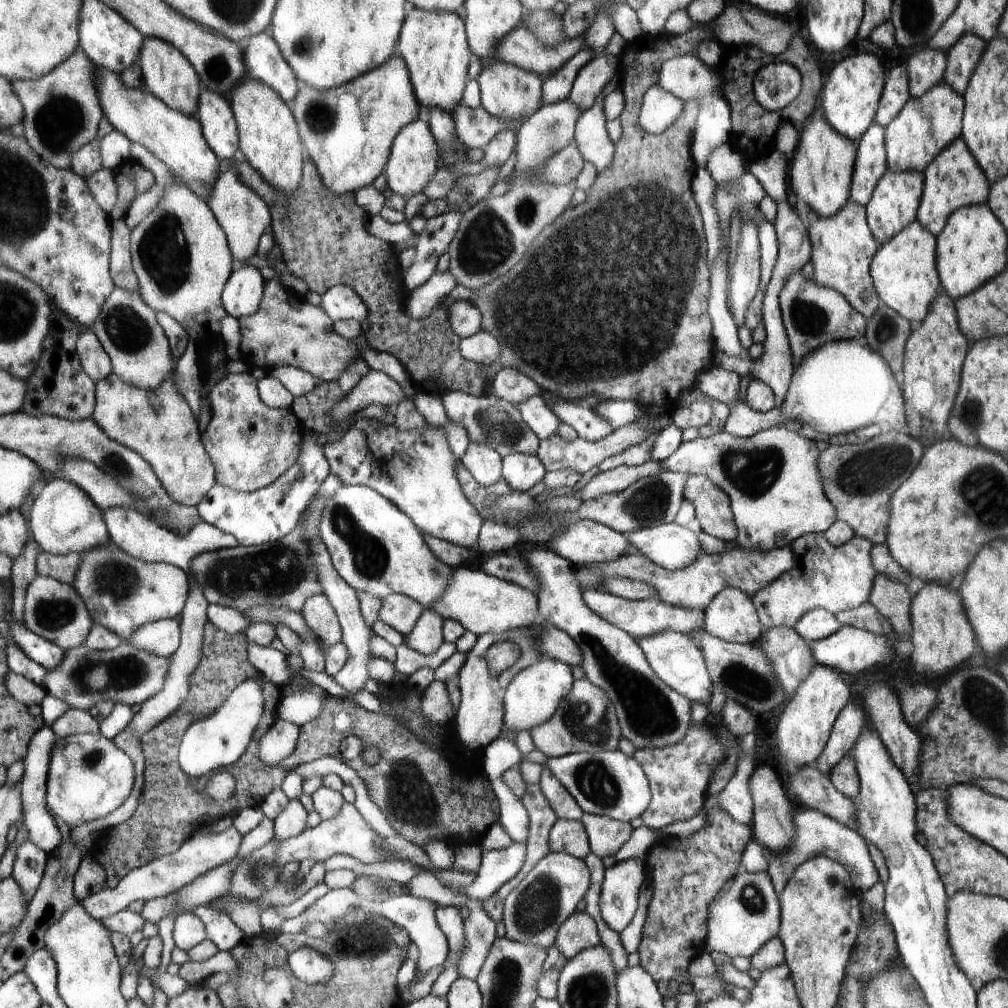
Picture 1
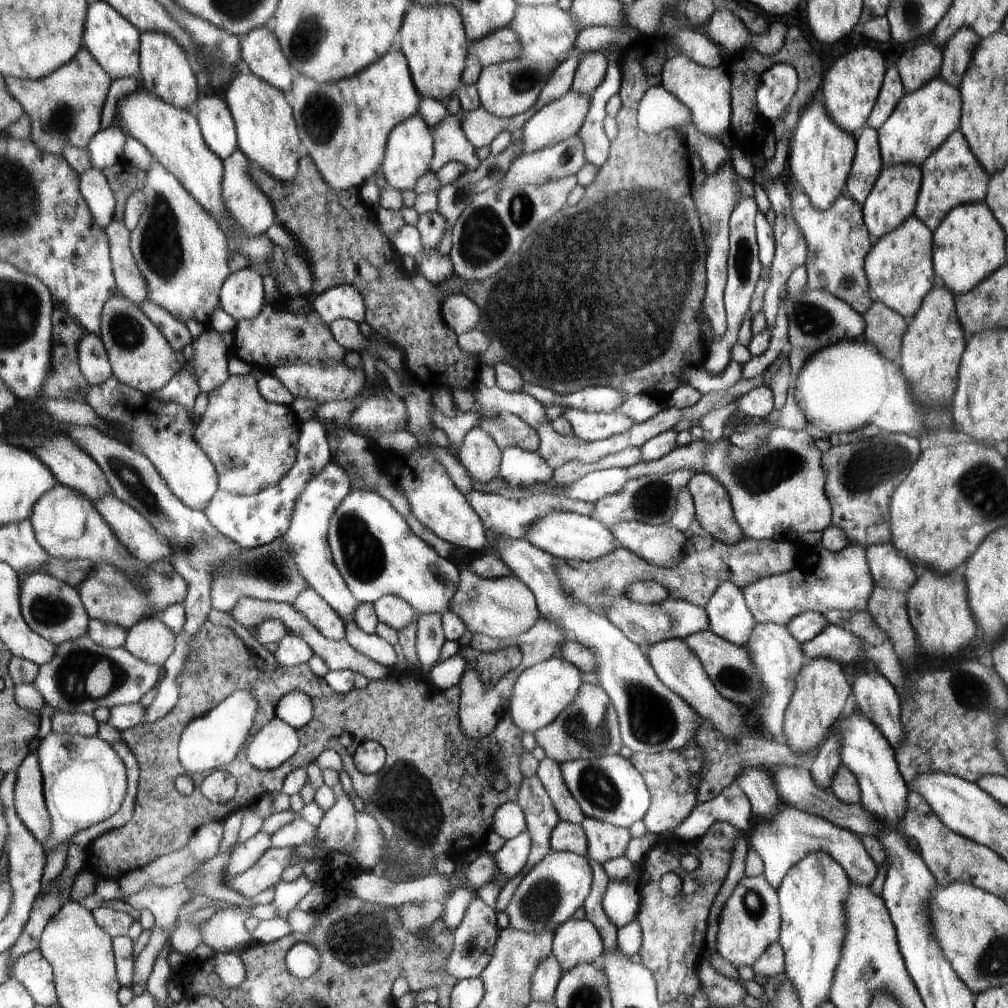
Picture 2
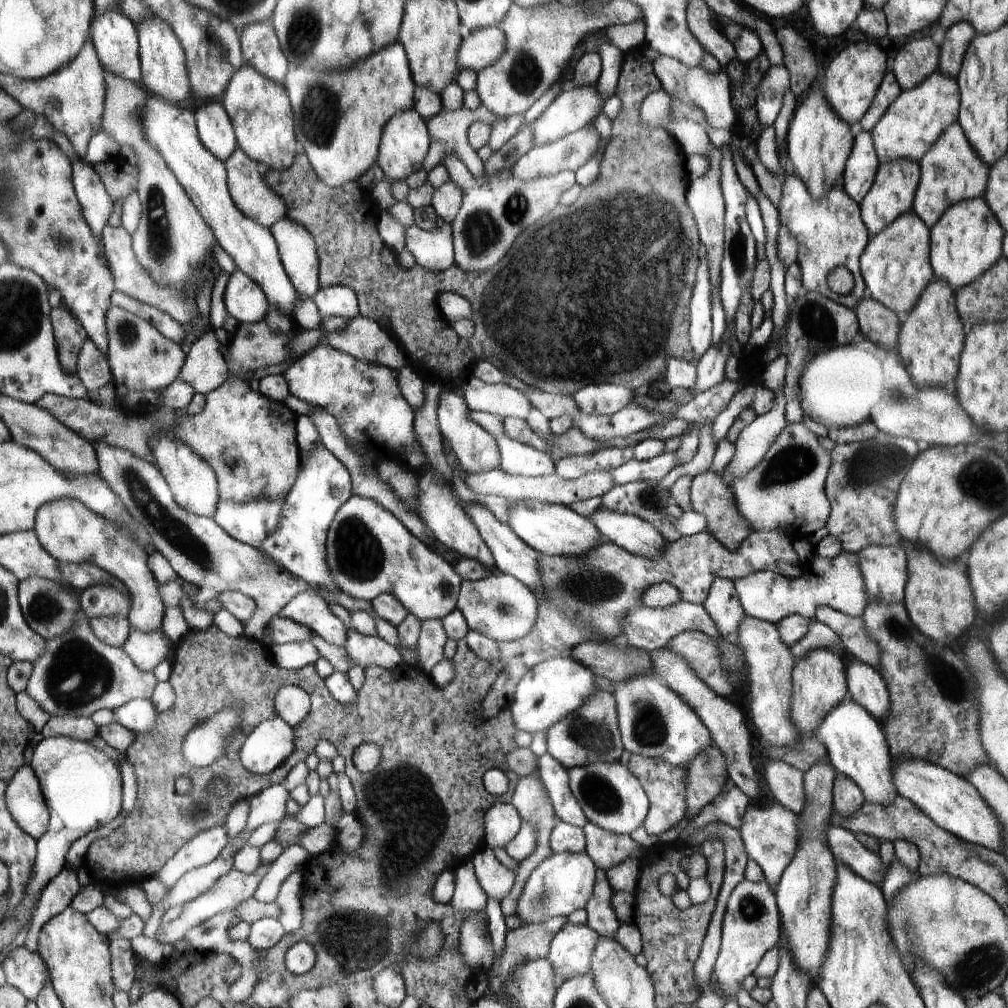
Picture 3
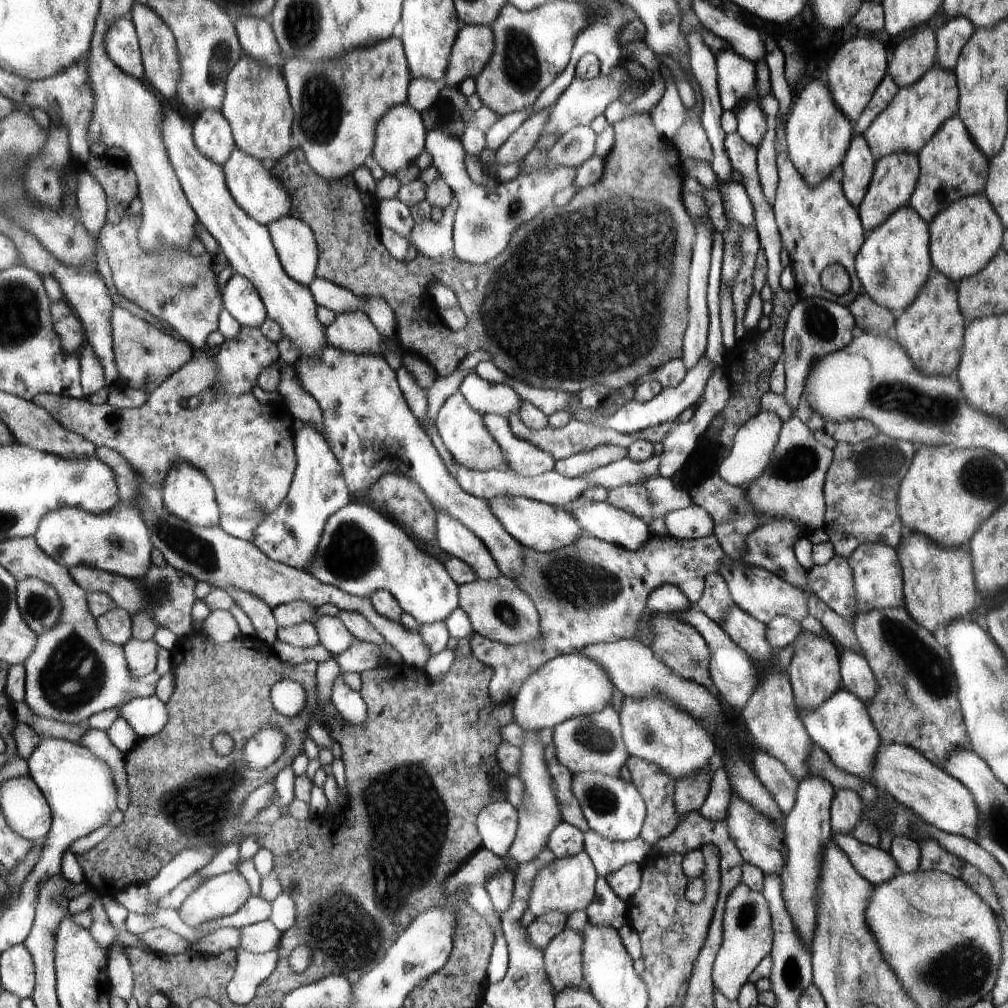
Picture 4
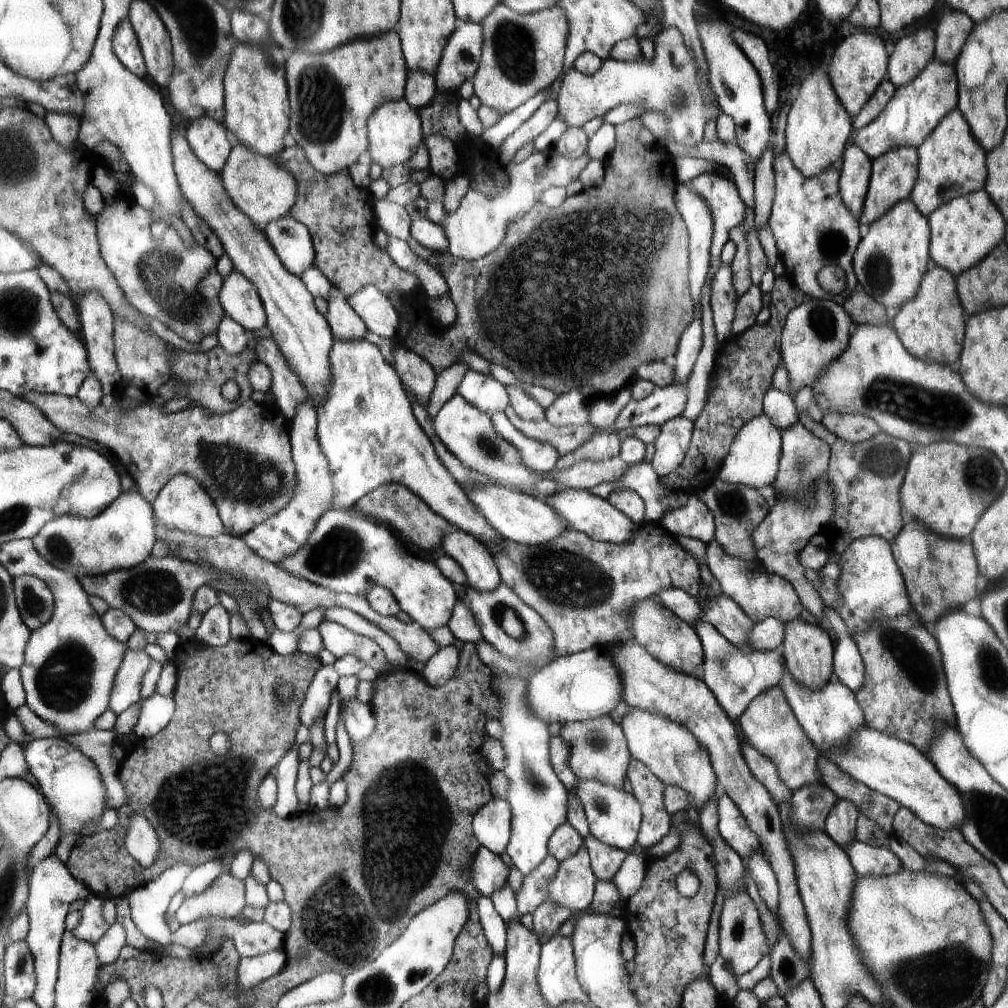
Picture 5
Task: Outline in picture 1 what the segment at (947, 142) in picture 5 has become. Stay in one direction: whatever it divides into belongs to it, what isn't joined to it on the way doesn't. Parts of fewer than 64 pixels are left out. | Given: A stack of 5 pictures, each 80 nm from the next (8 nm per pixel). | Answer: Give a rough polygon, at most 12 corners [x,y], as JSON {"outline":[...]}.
{"outline":[[962,136],[923,171],[917,222],[934,236],[958,208],[987,203]]}

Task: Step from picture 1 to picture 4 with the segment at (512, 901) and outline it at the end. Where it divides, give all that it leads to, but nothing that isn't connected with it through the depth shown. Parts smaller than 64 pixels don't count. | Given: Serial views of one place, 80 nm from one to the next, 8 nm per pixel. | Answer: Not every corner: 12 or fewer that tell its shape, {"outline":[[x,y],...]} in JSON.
{"outline":[[585,850],[555,858],[533,878],[536,918],[586,911],[596,869]]}

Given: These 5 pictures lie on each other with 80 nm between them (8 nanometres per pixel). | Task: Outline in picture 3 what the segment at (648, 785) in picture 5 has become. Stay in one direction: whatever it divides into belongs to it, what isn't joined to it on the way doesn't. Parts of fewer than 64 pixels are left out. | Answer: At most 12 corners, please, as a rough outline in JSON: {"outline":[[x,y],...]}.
{"outline":[[631,754],[650,800],[643,823],[659,836],[689,815],[690,764]]}

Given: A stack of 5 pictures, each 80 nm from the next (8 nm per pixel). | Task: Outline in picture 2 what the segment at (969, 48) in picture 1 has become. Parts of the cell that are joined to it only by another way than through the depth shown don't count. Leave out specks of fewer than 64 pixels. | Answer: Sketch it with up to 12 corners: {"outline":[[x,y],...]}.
{"outline":[[958,28],[942,46],[940,77],[959,86],[980,38]]}

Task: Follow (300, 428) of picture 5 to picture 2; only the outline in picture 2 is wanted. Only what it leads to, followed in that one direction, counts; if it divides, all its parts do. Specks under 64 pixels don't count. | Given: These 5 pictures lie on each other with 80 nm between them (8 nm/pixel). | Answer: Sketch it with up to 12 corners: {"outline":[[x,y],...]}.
{"outline":[[331,459],[306,484],[281,537],[306,586],[356,623],[360,603],[327,534],[352,489]]}

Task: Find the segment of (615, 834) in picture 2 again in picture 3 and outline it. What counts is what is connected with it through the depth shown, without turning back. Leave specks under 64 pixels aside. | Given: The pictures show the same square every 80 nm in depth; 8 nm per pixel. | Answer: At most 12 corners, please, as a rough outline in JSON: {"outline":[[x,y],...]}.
{"outline":[[587,821],[586,853],[603,871],[644,848]]}

